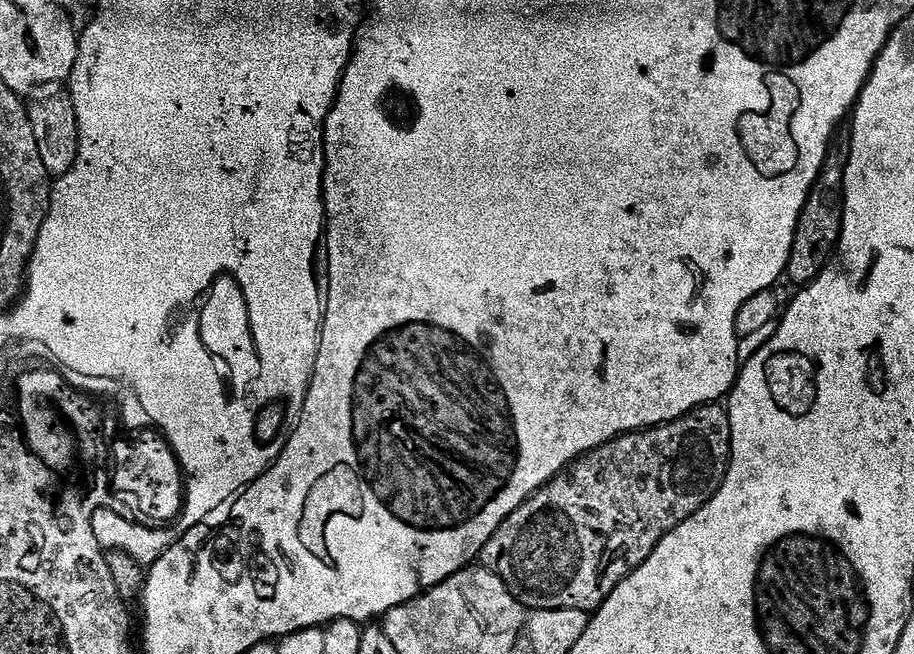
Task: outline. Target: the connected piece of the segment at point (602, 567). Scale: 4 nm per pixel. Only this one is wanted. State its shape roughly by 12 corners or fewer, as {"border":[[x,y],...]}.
{"border":[[723,403],[569,464],[479,559],[592,614],[722,486]]}

